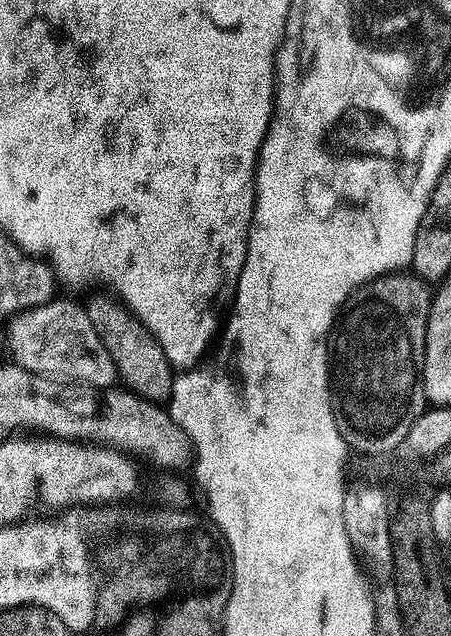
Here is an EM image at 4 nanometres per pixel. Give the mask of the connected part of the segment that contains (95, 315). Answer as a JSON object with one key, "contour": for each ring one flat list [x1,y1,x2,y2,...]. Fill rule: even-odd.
{"contour":[[115,295,92,296,86,301,88,317,98,334,98,338,106,346,106,350,113,354,117,375,121,383,133,393,142,396,147,392,146,384,158,384,162,387,172,383,172,367,167,358,160,353,158,342,150,330,135,316,129,312,123,303],[119,352,132,352,129,356,119,356]]}

